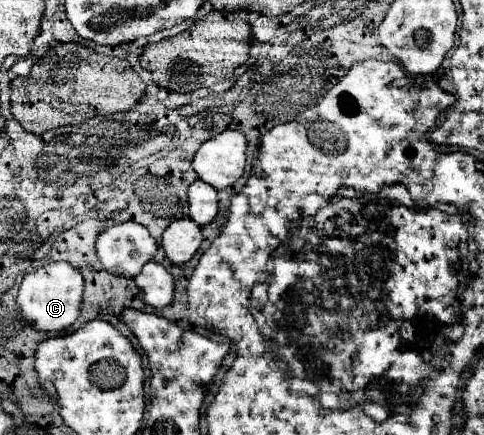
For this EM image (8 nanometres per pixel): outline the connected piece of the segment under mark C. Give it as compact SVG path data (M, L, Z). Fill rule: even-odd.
M65 261L49 263L41 269L29 273L19 287L17 303L27 319L27 323L35 331L61 331L75 323L81 309L81 293L83 293L83 277L77 269L73 269ZM43 273L43 275L41 275Z

